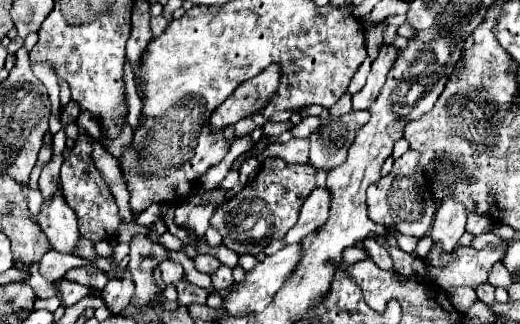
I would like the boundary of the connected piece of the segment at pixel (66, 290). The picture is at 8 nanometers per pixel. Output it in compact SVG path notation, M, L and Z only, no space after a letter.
M57 279L53 283L53 287L61 293L61 297L65 297L65 305L73 305L77 303L81 297L87 295L87 287L85 285L79 285L75 281L69 281L69 279Z

